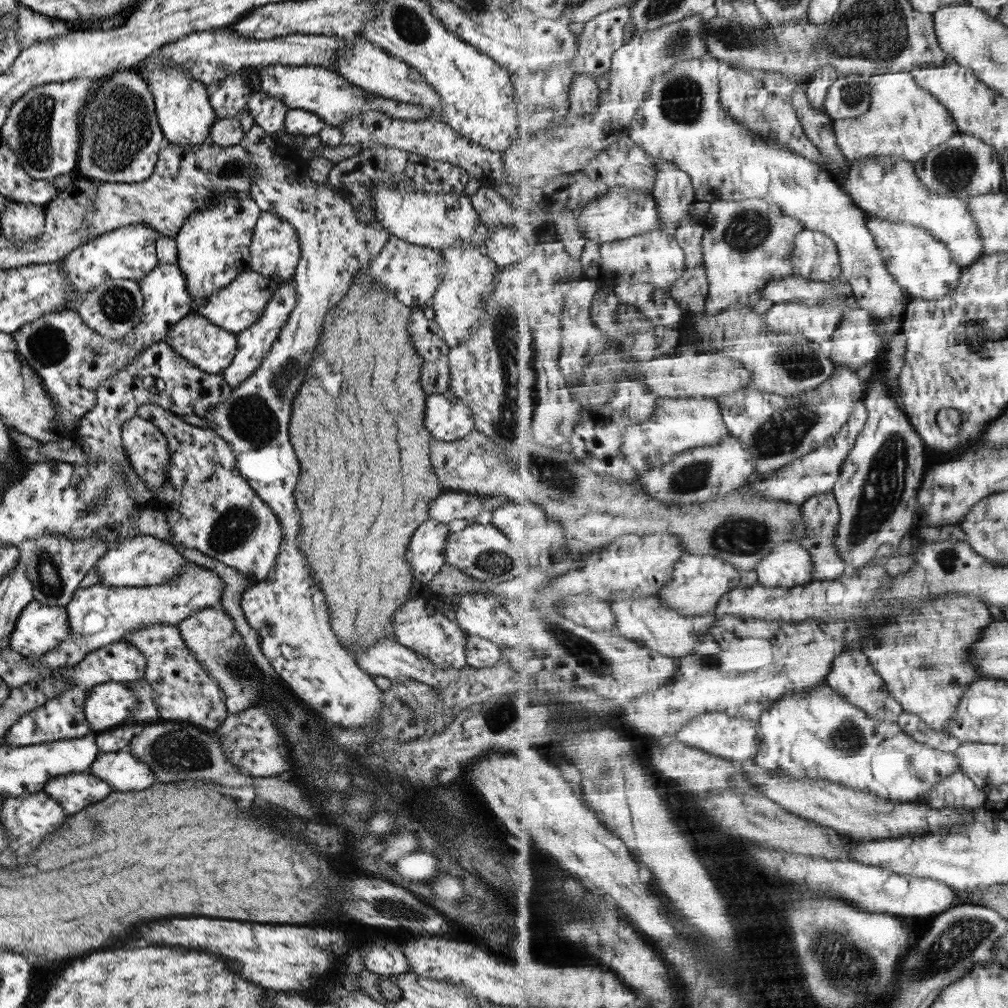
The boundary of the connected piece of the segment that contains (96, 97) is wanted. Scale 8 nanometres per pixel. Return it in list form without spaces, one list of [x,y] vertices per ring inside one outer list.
[[[131,69],[96,79],[78,118],[79,148],[75,173],[98,182],[143,182],[167,141],[156,122],[154,102],[145,80]]]

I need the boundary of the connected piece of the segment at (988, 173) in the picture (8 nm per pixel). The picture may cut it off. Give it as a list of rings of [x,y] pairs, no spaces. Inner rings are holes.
[[[960,131],[949,142],[945,142],[928,152],[923,160],[915,163],[916,172],[927,186],[940,195],[951,195],[955,198],[969,199],[984,194],[1001,193],[1004,191],[1004,168],[998,150],[990,143],[975,135]]]

